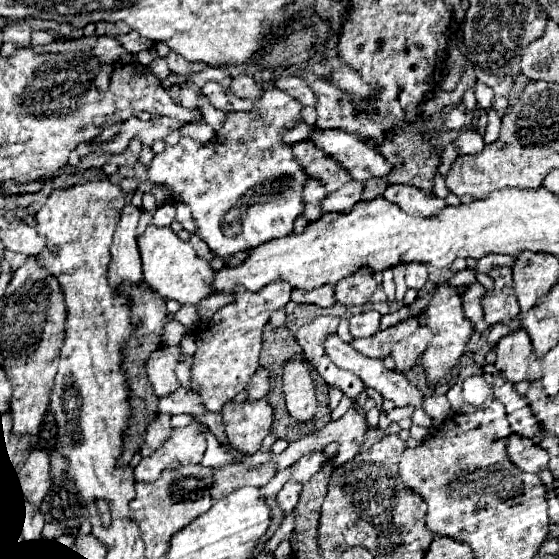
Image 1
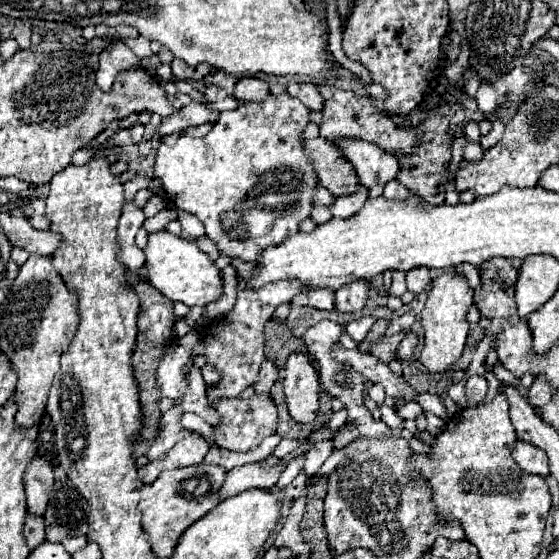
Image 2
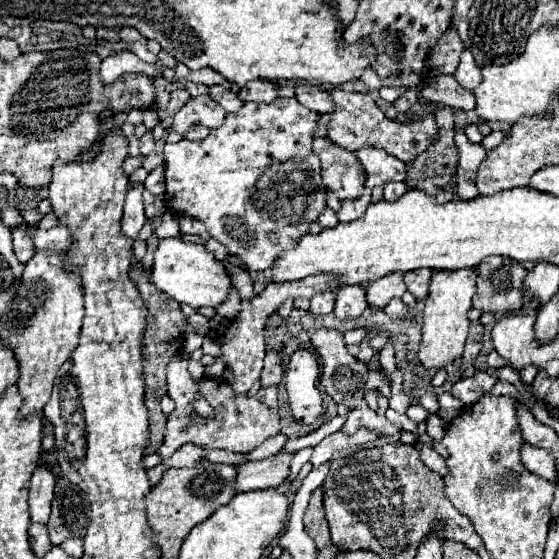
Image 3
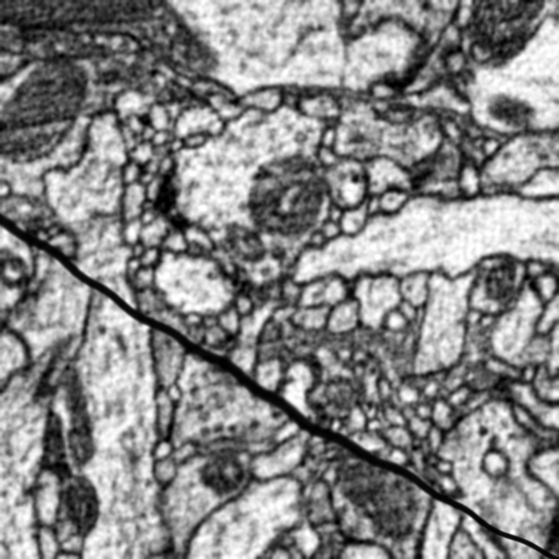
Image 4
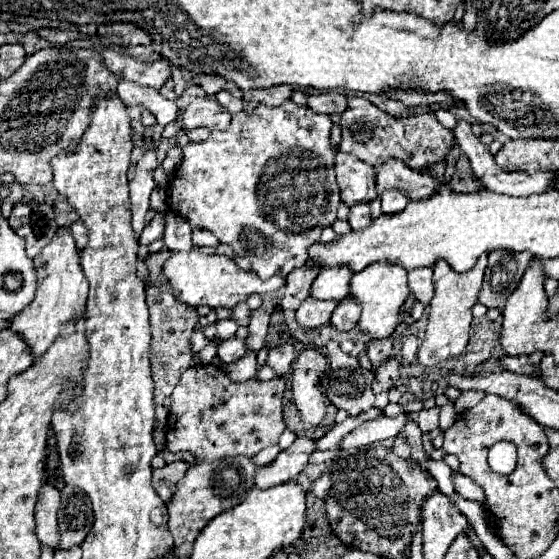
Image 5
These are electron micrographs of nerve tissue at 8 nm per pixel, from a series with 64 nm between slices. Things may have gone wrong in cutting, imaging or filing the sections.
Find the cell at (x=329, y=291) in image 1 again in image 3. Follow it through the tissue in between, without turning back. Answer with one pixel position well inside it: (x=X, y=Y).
(x=322, y=304)

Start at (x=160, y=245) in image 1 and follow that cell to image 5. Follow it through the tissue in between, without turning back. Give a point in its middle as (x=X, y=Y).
(x=198, y=279)

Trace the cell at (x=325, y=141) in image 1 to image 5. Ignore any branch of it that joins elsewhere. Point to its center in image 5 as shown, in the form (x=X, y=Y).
(x=419, y=186)

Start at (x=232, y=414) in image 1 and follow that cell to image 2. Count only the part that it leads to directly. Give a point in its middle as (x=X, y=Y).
(x=244, y=424)

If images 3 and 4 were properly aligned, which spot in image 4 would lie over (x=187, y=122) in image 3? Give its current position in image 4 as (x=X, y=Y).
(x=183, y=129)

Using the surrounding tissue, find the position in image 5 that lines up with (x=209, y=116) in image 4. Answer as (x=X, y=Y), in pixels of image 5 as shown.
(x=213, y=109)

